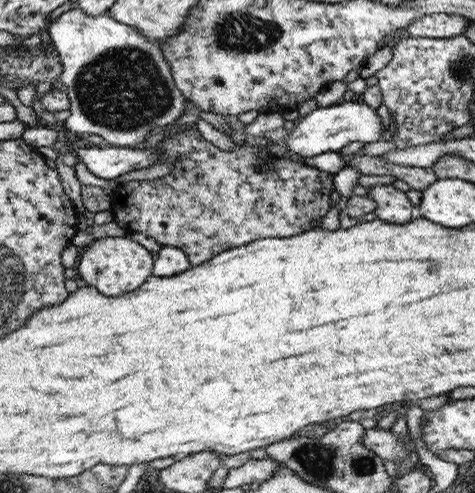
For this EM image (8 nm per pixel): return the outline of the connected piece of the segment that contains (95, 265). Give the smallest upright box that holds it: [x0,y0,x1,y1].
[78,237,154,297]

